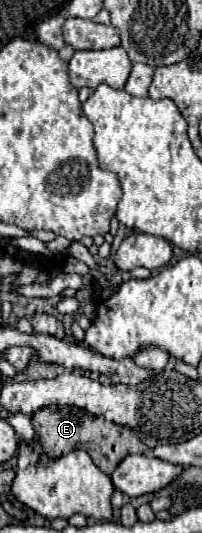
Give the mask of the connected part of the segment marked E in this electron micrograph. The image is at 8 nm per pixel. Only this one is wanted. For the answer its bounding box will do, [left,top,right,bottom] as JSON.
[33,406,147,474]

